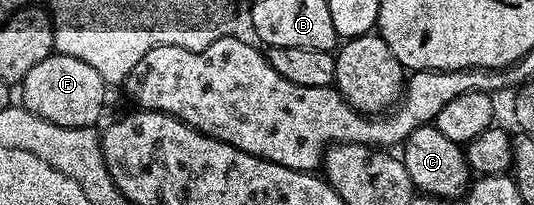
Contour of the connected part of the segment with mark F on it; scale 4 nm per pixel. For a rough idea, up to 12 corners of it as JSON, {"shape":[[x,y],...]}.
{"shape":[[52,53],[25,73],[21,106],[62,127],[95,127],[109,85]]}

